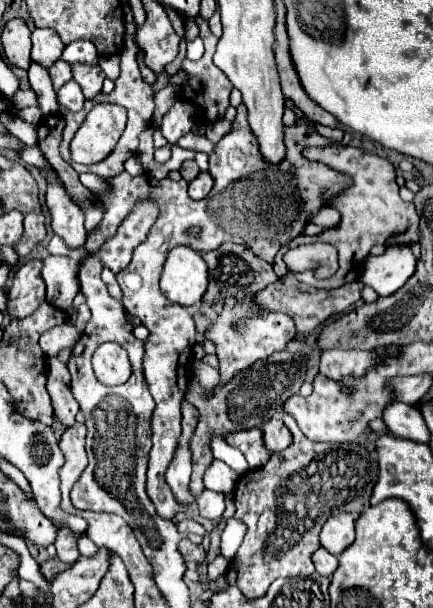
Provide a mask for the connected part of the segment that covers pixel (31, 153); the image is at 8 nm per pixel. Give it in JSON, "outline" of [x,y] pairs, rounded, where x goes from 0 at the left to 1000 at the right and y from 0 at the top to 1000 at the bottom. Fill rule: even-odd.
{"outline":[[[62,242],[62,245],[48,252],[48,262],[53,262],[58,268],[76,271],[76,275],[104,275],[104,271],[109,271],[109,265],[104,265],[104,258],[95,255],[90,242]]]}

